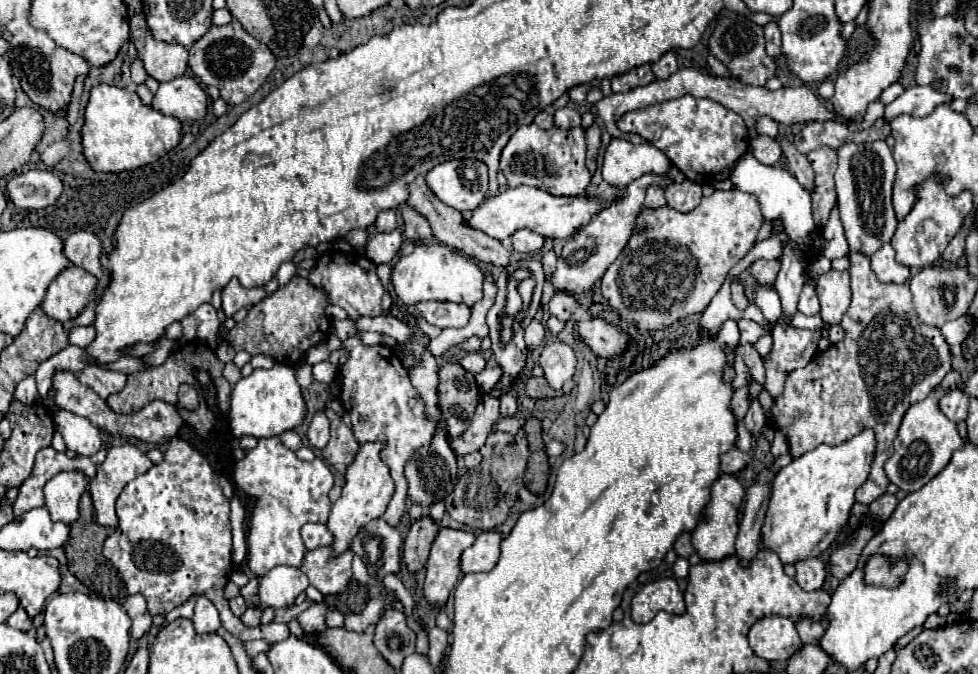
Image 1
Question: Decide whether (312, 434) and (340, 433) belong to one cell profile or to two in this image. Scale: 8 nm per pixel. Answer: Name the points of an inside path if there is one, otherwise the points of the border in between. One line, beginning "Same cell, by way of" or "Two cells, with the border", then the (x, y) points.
Two cells, with the border (321, 450), (323, 449), (323, 447), (325, 447), (325, 445), (327, 445), (330, 439), (330, 421), (327, 417), (325, 409)

